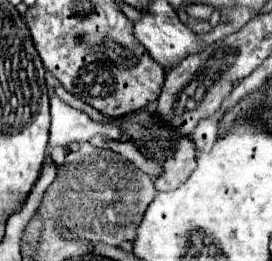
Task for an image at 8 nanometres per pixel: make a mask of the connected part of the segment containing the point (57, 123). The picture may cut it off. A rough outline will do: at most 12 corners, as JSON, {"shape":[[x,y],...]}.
{"shape":[[49,87],[49,149],[95,135],[119,139],[119,127],[91,121]]}

